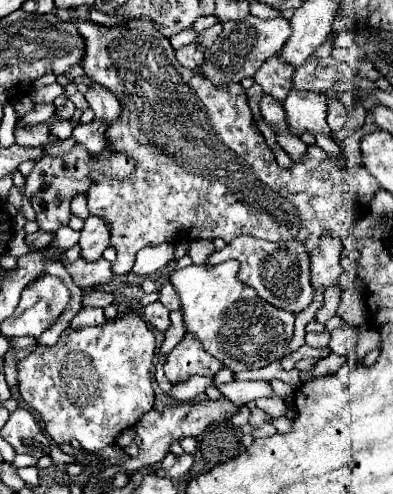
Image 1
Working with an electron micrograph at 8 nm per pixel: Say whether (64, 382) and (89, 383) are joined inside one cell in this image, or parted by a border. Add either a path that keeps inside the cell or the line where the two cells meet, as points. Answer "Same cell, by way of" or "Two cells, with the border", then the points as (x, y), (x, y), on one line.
Same cell, by way of (79, 371)

